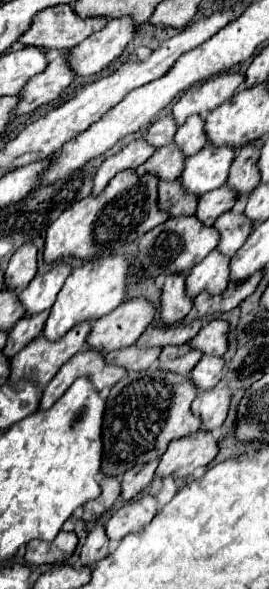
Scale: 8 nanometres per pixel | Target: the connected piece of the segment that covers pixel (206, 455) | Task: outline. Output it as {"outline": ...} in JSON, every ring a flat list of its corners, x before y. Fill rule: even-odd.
{"outline":[[196,431,194,435,180,437,168,445,168,451,162,455,156,475,160,477,186,477,196,467,206,467,218,453,218,443,210,431]]}

